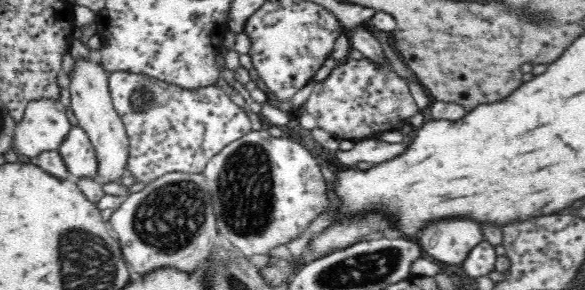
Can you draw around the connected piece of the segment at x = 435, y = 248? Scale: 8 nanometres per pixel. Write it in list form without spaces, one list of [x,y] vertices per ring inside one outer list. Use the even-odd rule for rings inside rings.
[[[469,219],[431,223],[419,237],[424,256],[461,267],[475,245],[483,241],[481,225]]]

